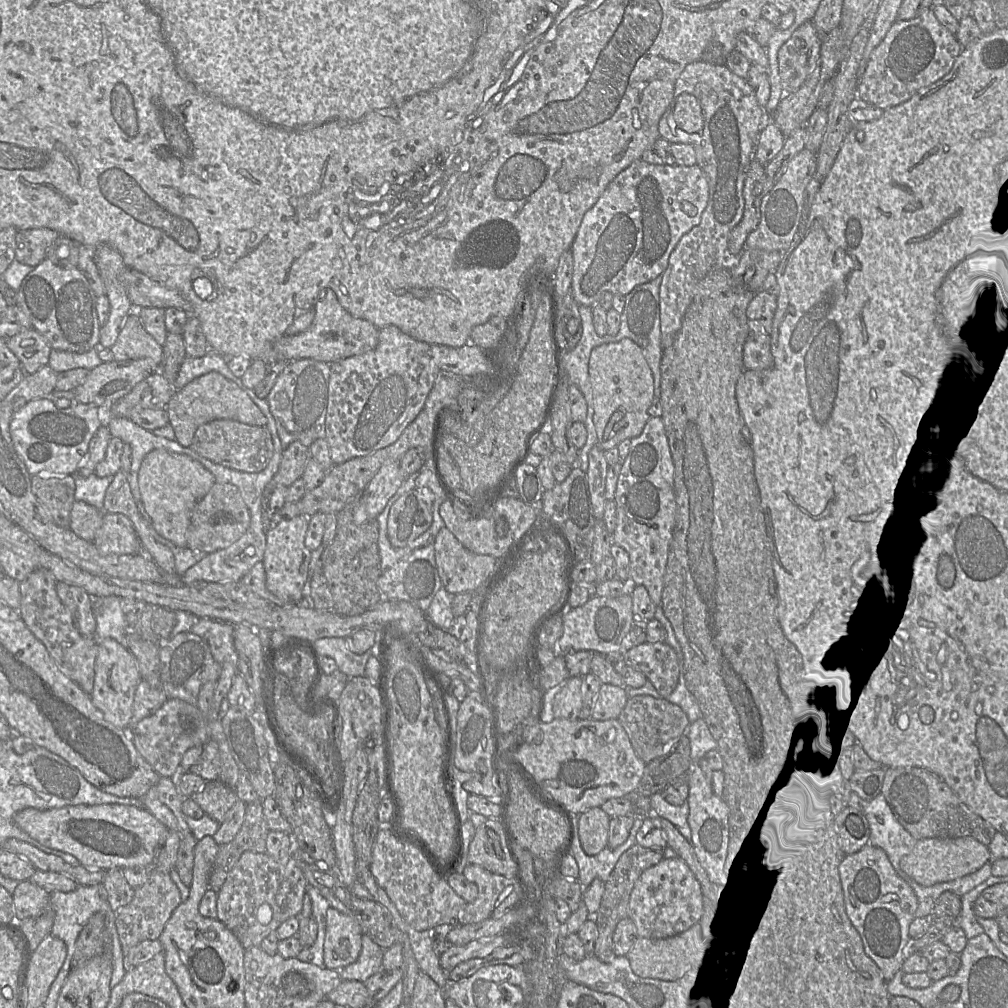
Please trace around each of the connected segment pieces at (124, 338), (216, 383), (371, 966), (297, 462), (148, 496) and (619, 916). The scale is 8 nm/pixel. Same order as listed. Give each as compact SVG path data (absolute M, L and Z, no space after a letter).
M135 313L126 317L110 350L116 361L146 358L152 360L157 367L162 362L163 345L145 330L140 316Z
M216 371L199 376L177 390L166 406L176 440L184 447L192 444L197 428L216 419L231 419L253 426L266 426L267 419L248 394Z
M363 934L362 947L358 959L345 966L336 968L342 980L354 980L365 982L370 976L381 970L384 949L372 941L372 939Z
M294 441L285 448L277 473L266 486L262 496L262 523L265 533L271 526L271 514L269 501L272 492L278 486L290 487L297 479L303 476L306 464L310 458L310 448L301 442Z
M164 448L150 451L138 471L141 501L152 519L152 526L163 538L179 547L187 547L186 531L196 504L216 483L214 475L188 455Z
M634 844L617 861L612 873L605 882L605 891L596 917L597 937L593 955L601 962L609 963L616 957L613 951L613 935L618 923L628 916L630 894L636 881L645 870L658 864L662 859L664 859L663 848L646 848L639 844Z

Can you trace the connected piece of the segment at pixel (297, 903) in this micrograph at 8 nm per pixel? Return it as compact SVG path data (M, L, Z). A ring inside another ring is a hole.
M245 851L217 892L217 918L247 949L260 946L263 939L288 918L298 916L308 885L299 867L298 855L280 863L265 853Z

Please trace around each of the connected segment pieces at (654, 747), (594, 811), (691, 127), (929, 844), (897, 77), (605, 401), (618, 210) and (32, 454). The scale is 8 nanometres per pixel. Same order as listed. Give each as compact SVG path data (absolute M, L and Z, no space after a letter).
M652 696L628 698L617 720L626 731L637 756L645 763L668 753L680 738L688 736L690 726L686 714L679 706Z
M592 807L578 816L578 834L584 852L598 854L608 846L610 816L601 807Z
M682 93L669 106L677 128L687 133L697 133L704 125L703 112L699 101L689 93Z
M971 836L958 838L924 838L917 840L910 853L900 860L900 867L910 878L922 886L956 880L979 870L987 862L994 861L988 847Z
M930 8L911 20L896 20L871 53L866 69L859 79L857 97L882 110L900 105L920 89L933 84L949 73L961 51L962 46L956 36L939 23Z
M631 339L595 347L588 363L594 402L594 424L598 444L607 451L625 439L639 436L650 416L648 408L654 397L653 375L641 348Z
M641 159L630 164L581 220L571 245L575 301L592 307L605 292L625 296L635 286L661 276L682 236L700 223L708 199L708 181L697 164L654 165Z
M44 397L33 399L14 412L10 421L10 435L16 452L31 476L74 475L86 458L92 436L103 423L103 411L97 406L77 403L59 409Z

